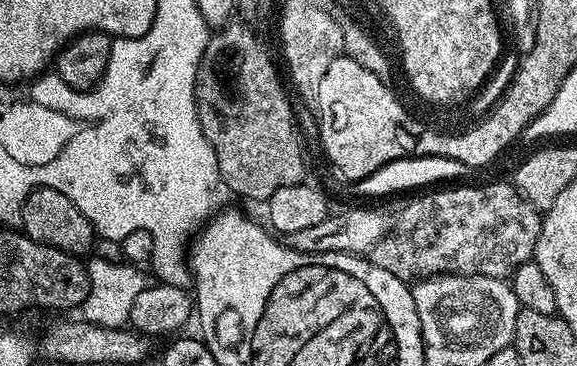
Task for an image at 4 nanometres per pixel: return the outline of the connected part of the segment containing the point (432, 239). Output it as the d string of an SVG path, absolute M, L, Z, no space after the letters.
M510 182L487 183L484 187L457 186L461 185L448 186L448 191L431 189L420 194L423 195L420 199L413 200L375 247L374 263L381 269L389 269L389 273L399 279L418 281L430 275L484 275L507 279L521 265L532 262L543 224L540 208L527 202Z

